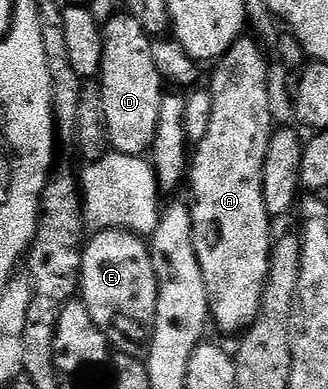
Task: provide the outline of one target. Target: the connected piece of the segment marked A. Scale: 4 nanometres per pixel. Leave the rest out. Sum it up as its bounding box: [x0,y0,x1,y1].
[190,37,274,333]

